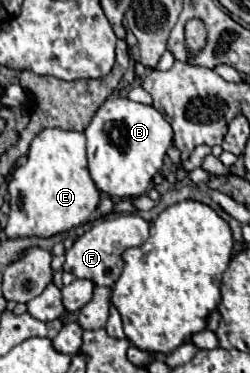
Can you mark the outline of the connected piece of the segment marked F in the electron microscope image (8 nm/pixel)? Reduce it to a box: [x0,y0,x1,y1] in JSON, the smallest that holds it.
[63,213,149,287]

